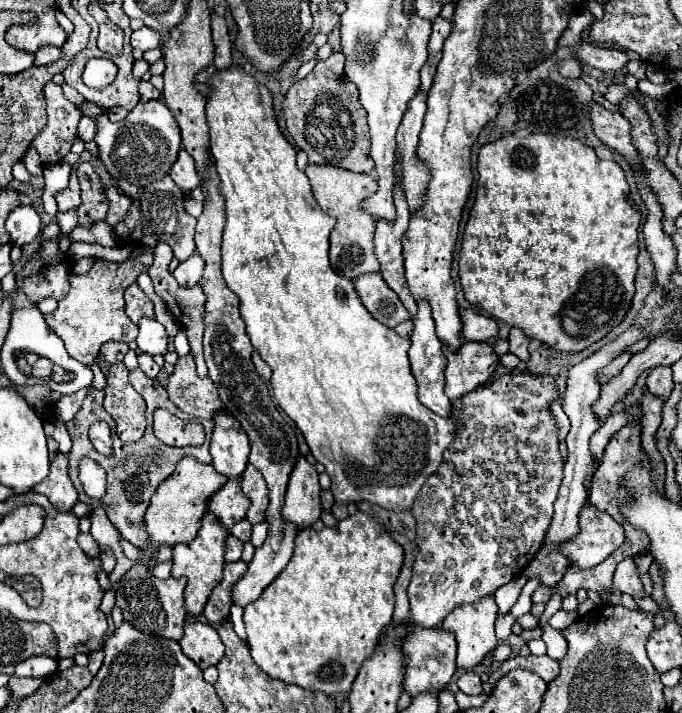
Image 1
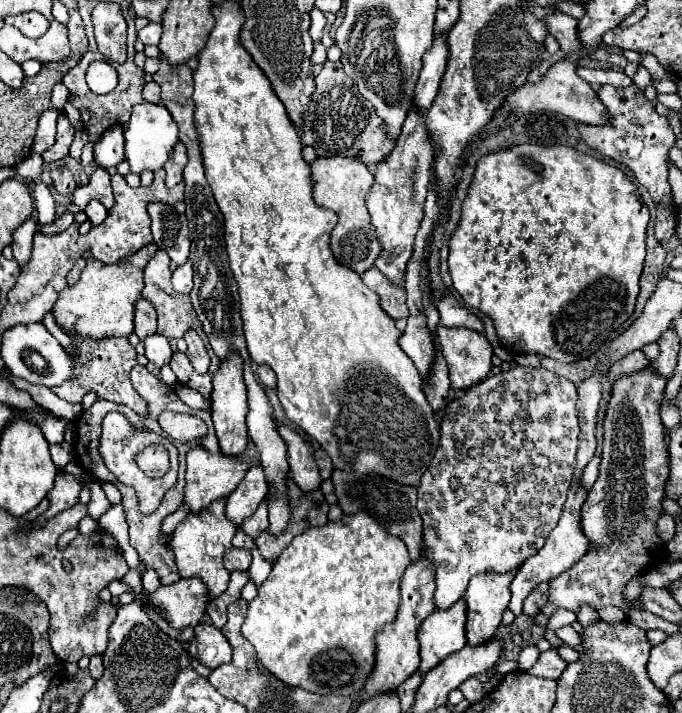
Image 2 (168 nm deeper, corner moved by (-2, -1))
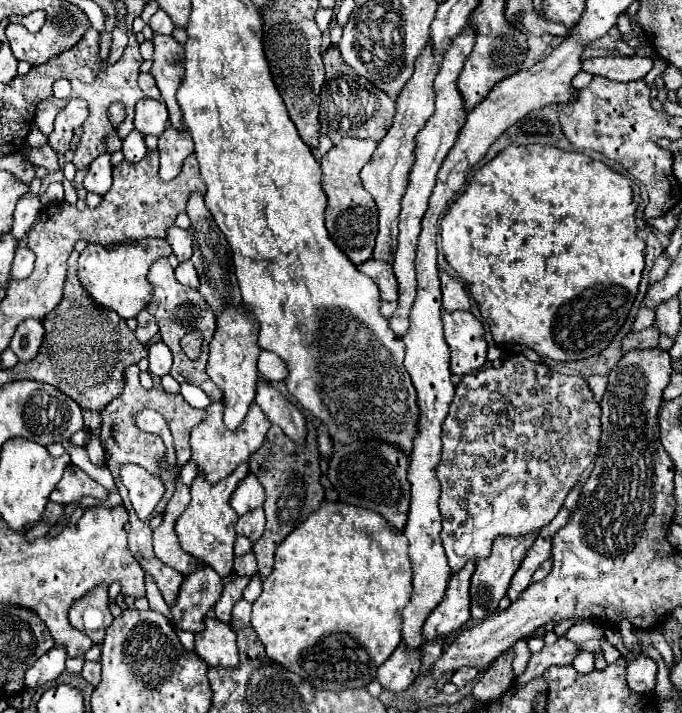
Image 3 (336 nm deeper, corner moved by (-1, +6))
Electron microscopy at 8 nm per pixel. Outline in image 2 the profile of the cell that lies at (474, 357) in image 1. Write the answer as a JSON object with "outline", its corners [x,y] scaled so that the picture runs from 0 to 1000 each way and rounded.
{"outline":[[[645,457],[639,471],[660,516],[663,544],[689,544],[713,530],[721,516],[721,485],[710,468]]]}

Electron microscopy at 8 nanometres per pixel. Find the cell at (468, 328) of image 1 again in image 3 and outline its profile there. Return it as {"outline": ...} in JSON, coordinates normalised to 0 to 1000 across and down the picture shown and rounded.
{"outline":[[[647,380],[647,411],[650,411],[650,433],[655,439],[691,433],[688,417],[685,417],[676,394],[658,388],[652,380]]]}

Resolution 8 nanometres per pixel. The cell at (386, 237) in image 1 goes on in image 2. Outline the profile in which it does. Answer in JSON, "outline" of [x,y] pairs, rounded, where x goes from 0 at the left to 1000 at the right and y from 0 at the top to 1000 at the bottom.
{"outline":[[[601,151],[589,185],[581,196],[581,208],[548,238],[548,258],[537,281],[537,289],[545,303],[545,314],[551,317],[551,328],[560,342],[560,356],[554,359],[548,373],[572,396],[584,401],[592,401],[592,379],[604,356],[604,339],[619,306],[633,224],[636,224],[636,205],[625,180],[625,165],[616,163],[610,151]]]}

